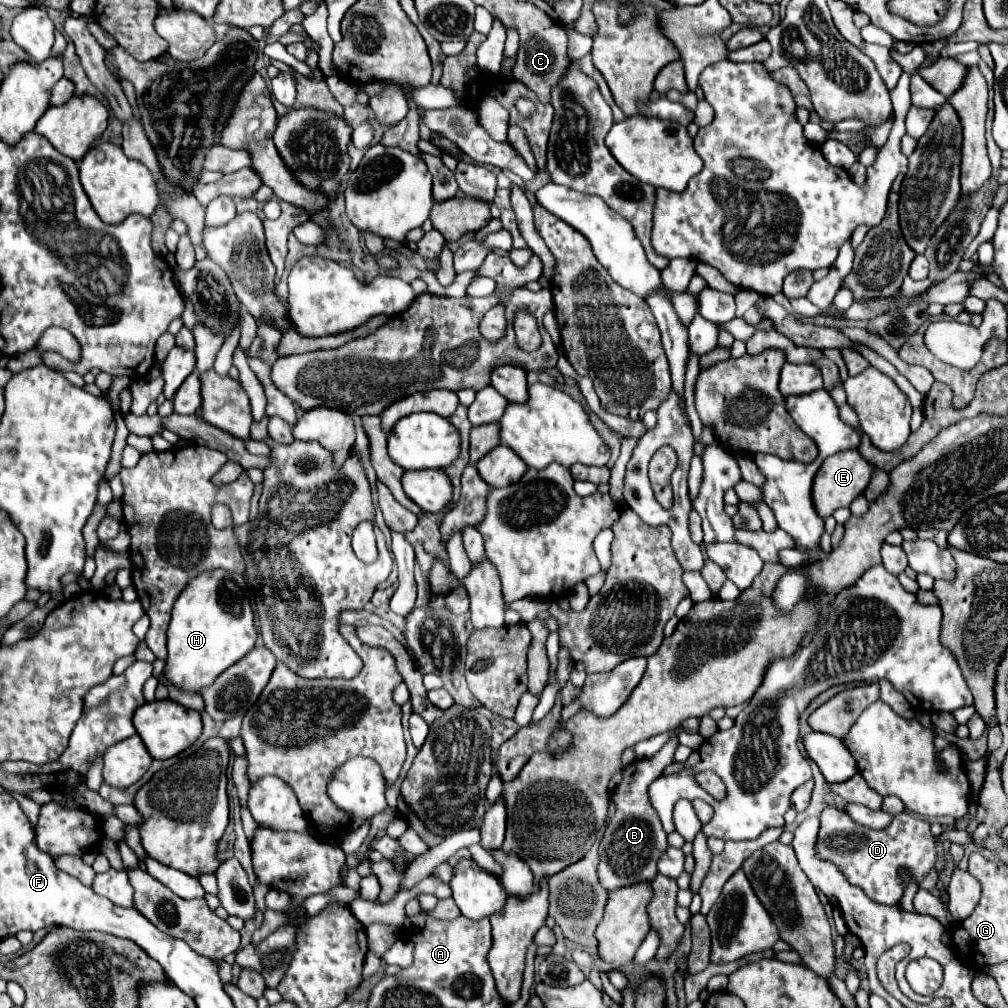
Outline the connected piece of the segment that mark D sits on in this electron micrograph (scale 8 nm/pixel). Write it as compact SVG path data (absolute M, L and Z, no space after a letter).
M828 806L820 814L816 856L832 862L834 866L838 864L838 870L846 876L846 880L858 886L870 900L878 904L898 904L906 888L900 870L906 870L912 880L922 882L934 868L938 852L930 824L914 814L902 812L894 816L888 828L872 830L854 822L846 812Z

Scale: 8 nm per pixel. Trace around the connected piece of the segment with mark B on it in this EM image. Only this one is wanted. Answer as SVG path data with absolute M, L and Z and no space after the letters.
M674 736L652 758L636 760L630 766L626 766L622 784L612 792L612 802L616 804L616 812L610 818L606 832L600 840L600 866L598 866L600 884L606 890L622 888L626 884L636 884L642 880L652 882L656 876L656 862L660 854L668 848L668 842L666 842L666 832L662 830L662 824L658 820L658 814L654 812L654 808L650 808L650 800L646 792L648 786L662 774L662 770L674 762L676 746L678 746L678 738Z

